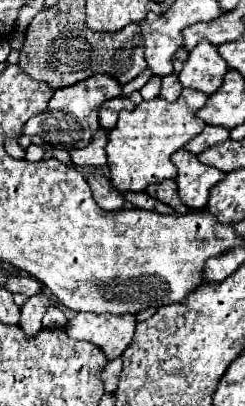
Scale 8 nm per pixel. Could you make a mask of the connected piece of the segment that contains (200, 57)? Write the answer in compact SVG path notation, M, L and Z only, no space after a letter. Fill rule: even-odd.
M202 41L190 51L178 75L178 81L182 83L182 87L198 89L206 95L212 95L222 85L226 71L228 65L220 57L218 47L208 41Z

